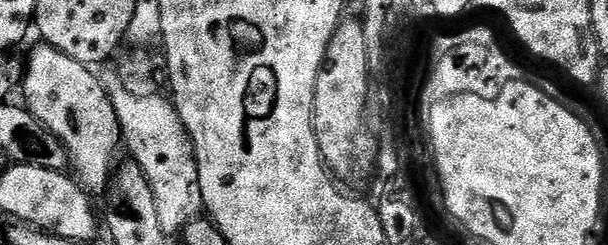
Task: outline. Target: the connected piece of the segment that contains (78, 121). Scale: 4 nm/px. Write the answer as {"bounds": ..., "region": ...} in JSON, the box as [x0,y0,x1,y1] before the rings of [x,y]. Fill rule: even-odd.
{"bounds":[20,44,123,192],"region":[[[38,44],[31,52],[30,59],[25,59],[24,77],[20,83],[20,94],[22,90],[23,96],[26,97],[25,109],[29,110],[36,120],[40,120],[40,124],[51,134],[58,137],[58,141],[70,156],[70,166],[77,181],[90,192],[105,191],[110,186],[114,161],[118,158],[118,150],[120,152],[123,149],[120,120],[117,119],[108,93],[104,90],[103,79],[94,74],[97,73],[91,67],[80,64],[80,60],[72,60],[72,56],[64,56],[64,52],[60,52],[55,46]]]}

